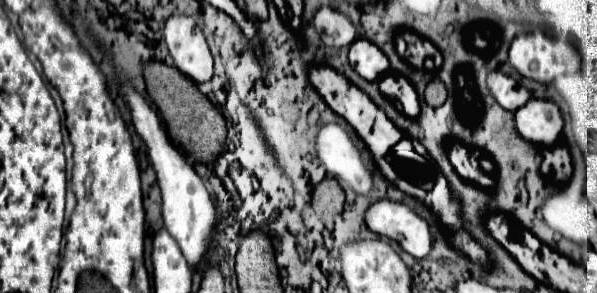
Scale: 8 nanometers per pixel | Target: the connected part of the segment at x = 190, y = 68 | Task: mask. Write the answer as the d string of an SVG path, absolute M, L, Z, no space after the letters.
M172 16L166 26L164 26L164 36L166 36L166 44L170 50L170 56L174 58L176 68L186 74L188 78L192 78L196 84L202 84L204 80L210 82L214 76L214 60L208 60L208 70L204 70L204 54L210 54L210 48L204 52L206 38L198 28L198 36L196 36L196 24L192 18L188 16Z

